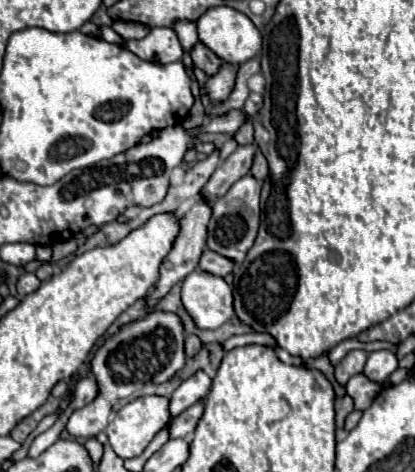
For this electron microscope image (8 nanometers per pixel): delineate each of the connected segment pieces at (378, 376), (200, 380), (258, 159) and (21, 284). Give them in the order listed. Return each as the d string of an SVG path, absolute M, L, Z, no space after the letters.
M379 350L379 352L371 352L367 356L363 374L369 380L373 380L373 382L383 386L385 380L389 378L389 374L395 372L395 368L397 368L397 356L393 352L389 352L389 350Z
M197 370L191 378L183 380L181 386L171 394L171 400L169 400L169 424L173 418L177 418L183 410L187 410L189 406L193 406L199 398L207 396L211 388L211 378L205 370Z
M257 150L255 152L255 158L253 158L253 166L251 166L251 176L255 176L259 182L263 182L269 174L269 168L267 168L267 160L263 158L263 154Z
M25 274L17 282L17 292L19 292L19 296L27 296L27 294L35 292L39 288L39 284L41 282L39 282L39 278L35 274Z

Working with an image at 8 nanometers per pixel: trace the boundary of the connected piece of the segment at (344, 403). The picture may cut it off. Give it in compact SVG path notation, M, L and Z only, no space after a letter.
M349 396L337 400L335 404L335 412L337 412L337 428L343 428L343 422L347 418L349 412L353 412L353 400Z

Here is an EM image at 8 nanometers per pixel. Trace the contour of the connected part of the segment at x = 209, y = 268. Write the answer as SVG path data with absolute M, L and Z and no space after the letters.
M209 248L203 252L203 256L201 256L201 260L199 260L199 270L201 272L209 272L209 274L213 274L213 276L227 276L231 270L233 270L233 262L231 260L227 260L227 258L223 258L223 256L219 256L217 252L211 252Z

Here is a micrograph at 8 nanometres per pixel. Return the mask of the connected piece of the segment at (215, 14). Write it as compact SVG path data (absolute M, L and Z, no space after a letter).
M227 6L209 8L197 20L197 34L199 34L201 44L205 44L211 52L215 52L223 62L235 64L235 66L239 66L239 64L251 60L253 56L257 56L259 50L261 50L261 44L263 44L263 36L255 28L255 24L243 12L239 12L235 8L227 8Z

